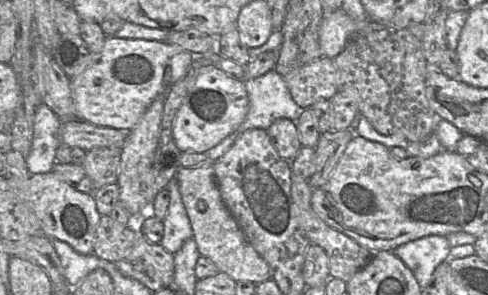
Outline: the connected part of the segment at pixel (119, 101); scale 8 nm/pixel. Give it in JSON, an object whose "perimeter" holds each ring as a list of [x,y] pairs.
{"perimeter":[[[106,37],[102,50],[98,53],[90,52],[87,68],[71,79],[74,116],[100,127],[131,130],[152,102],[165,97],[170,88],[187,74],[193,59],[194,55],[189,51],[165,41]]]}

